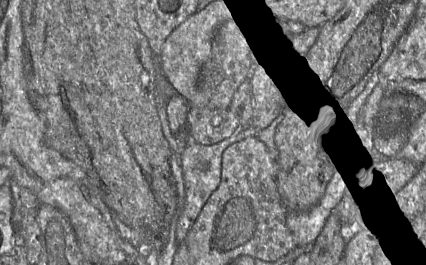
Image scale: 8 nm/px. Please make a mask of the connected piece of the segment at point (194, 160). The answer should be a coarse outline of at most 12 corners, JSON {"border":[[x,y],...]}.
{"border":[[242,127],[213,145],[190,139],[181,156],[186,202],[176,231],[183,241],[219,187],[222,156],[257,136]]}

